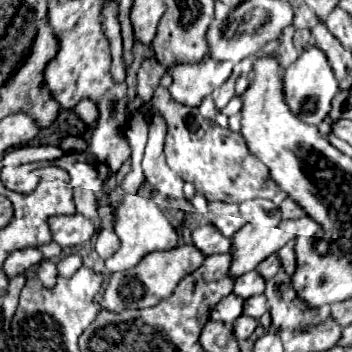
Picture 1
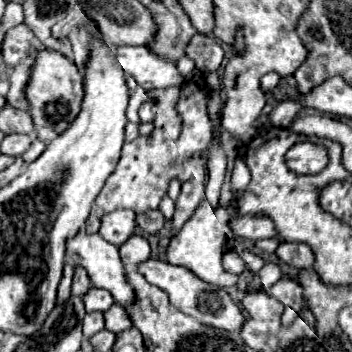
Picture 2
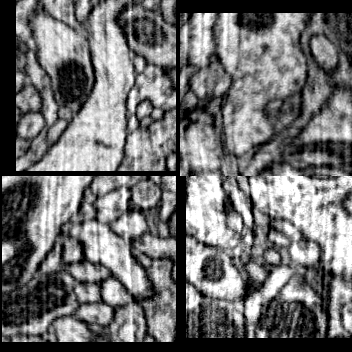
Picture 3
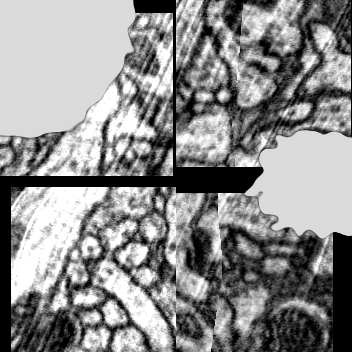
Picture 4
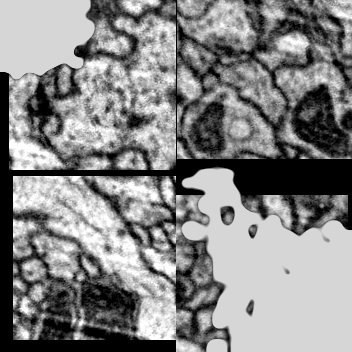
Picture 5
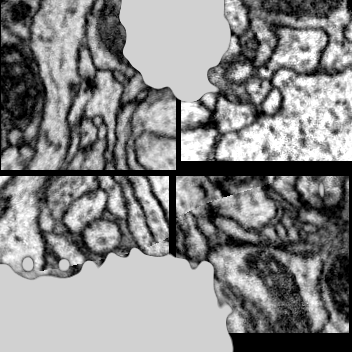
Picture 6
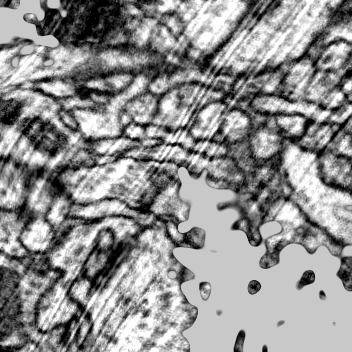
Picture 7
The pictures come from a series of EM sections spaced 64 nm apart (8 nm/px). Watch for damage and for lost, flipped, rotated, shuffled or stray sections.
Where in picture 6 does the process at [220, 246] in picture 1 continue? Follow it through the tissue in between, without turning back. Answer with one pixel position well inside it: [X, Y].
[104, 235]

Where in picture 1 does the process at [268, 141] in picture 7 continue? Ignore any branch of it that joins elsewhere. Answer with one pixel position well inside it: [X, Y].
[153, 281]

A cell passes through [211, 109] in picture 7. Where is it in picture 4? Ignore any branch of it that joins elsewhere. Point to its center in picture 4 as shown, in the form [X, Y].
[119, 235]

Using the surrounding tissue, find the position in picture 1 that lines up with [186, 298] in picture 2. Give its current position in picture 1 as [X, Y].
[152, 288]

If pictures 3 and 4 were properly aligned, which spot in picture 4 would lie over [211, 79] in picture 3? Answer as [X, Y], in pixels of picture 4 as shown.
[212, 72]

